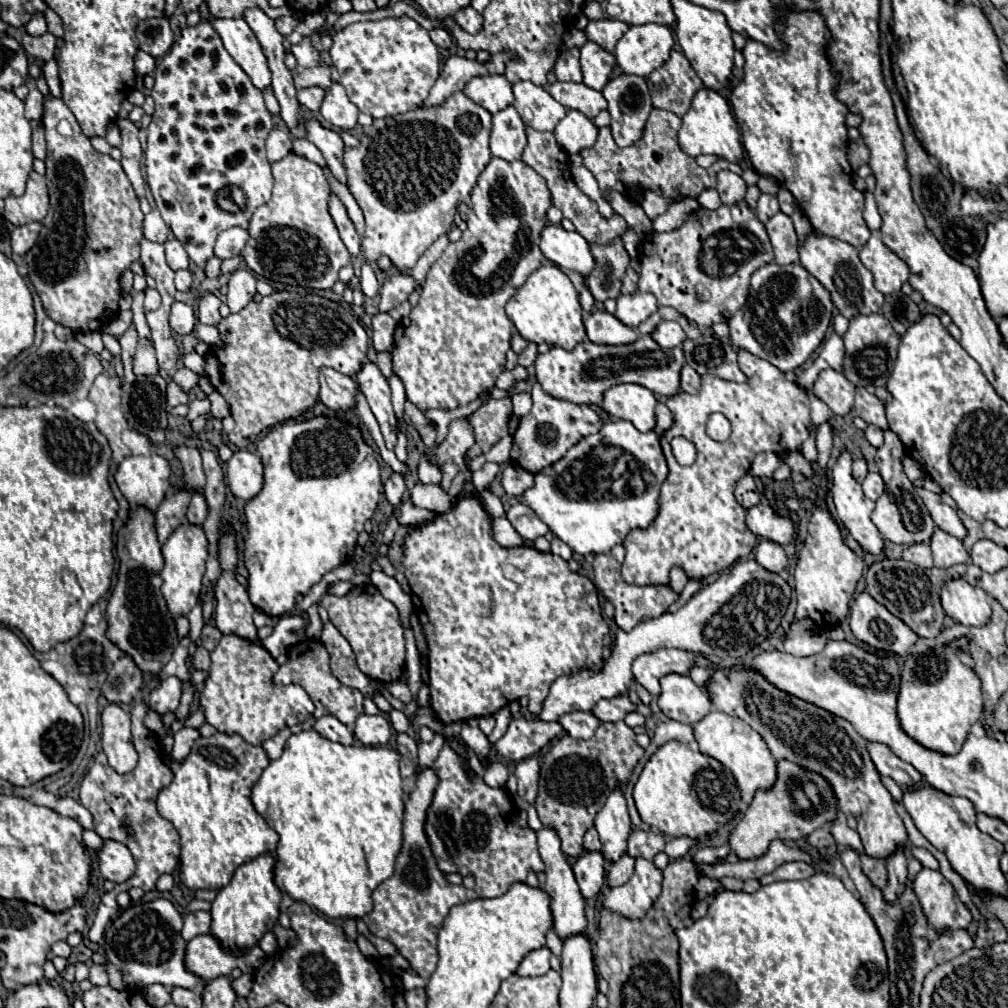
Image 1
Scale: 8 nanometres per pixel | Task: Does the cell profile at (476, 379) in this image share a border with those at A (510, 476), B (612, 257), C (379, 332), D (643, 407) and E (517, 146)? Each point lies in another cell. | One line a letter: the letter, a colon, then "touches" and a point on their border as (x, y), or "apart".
A: apart
B: apart
C: touches (393, 337)
D: apart
E: touches (505, 159)

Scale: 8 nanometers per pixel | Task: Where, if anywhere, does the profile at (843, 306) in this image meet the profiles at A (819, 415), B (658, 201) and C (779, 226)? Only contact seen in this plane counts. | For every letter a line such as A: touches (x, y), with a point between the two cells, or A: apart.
A: apart
B: apart
C: touches (798, 253)

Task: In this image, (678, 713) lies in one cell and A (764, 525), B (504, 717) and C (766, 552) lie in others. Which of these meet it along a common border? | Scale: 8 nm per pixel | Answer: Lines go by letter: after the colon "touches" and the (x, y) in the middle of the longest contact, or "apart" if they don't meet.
A: apart
B: apart
C: apart

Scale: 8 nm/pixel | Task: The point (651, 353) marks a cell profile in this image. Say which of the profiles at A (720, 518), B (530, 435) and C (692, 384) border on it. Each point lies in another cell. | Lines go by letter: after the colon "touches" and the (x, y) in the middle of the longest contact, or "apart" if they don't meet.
A: touches (671, 395)
B: touches (558, 397)
C: touches (680, 377)

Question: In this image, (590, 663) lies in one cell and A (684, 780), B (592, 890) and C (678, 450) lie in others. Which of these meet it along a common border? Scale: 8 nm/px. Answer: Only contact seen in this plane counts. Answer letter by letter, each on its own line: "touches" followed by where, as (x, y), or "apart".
A: apart
B: apart
C: apart

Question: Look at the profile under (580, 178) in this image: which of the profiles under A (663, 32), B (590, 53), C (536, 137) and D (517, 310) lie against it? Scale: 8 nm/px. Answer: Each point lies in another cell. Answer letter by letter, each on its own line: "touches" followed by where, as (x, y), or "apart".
A: apart
B: apart
C: touches (591, 199)
D: apart

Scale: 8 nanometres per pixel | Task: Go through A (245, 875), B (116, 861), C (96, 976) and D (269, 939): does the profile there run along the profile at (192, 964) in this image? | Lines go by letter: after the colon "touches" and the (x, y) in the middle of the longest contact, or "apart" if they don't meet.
A: touches (221, 943)
B: apart
C: apart
D: touches (262, 949)

